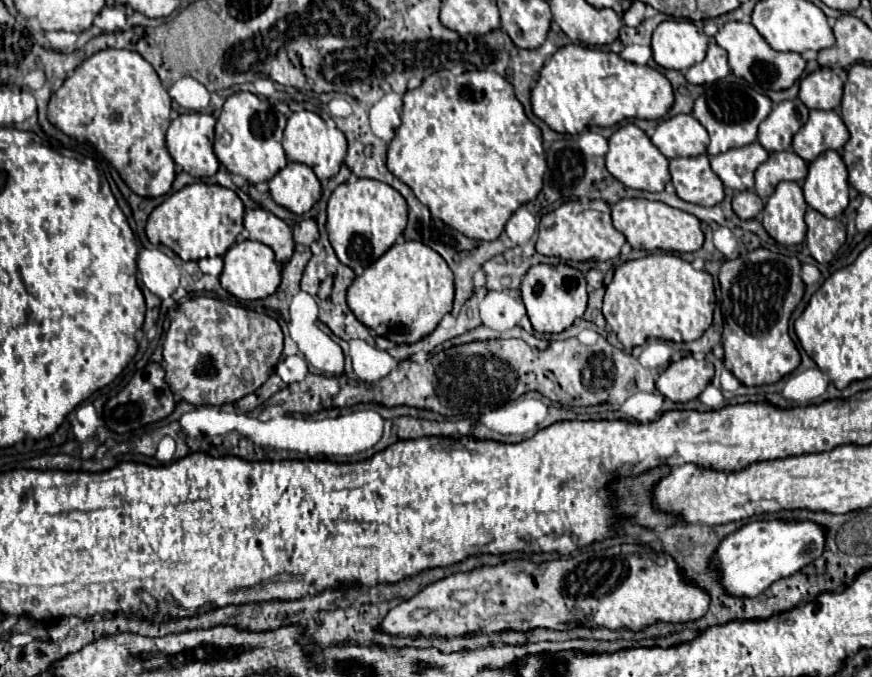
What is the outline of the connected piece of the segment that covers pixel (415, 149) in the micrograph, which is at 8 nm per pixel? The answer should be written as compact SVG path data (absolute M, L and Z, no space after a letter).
M439 70L439 72L431 74L429 78L425 78L419 88L407 90L403 94L401 126L395 132L395 138L389 142L387 168L391 170L393 176L397 176L401 182L405 182L413 190L417 200L431 210L433 218L443 220L445 224L449 224L451 228L459 230L461 234L465 234L469 238L475 238L475 240L495 240L501 234L505 222L511 218L511 214L519 206L531 202L539 194L539 190L543 186L543 174L547 170L547 162L545 162L545 154L543 154L543 146L541 146L541 130L525 116L523 106L519 104L519 100L513 94L513 86L505 78L501 78L499 74L487 72L487 70L473 70L473 72L461 72L461 74L453 74L449 70Z

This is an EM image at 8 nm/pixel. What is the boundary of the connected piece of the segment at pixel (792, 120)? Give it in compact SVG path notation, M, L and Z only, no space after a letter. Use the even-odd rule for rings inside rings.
M799 98L775 104L771 114L759 124L759 144L767 152L789 150L793 134L807 122L807 116L809 110Z

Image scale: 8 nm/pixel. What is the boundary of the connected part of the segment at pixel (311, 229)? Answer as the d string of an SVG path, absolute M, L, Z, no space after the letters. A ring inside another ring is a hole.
M313 218L309 220L303 220L299 224L295 224L293 228L293 238L297 244L303 244L303 246L311 246L311 242L315 242L319 238L319 230L317 230L317 224Z

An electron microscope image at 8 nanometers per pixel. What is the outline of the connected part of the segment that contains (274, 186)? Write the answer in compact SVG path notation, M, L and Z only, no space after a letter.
M289 162L269 180L269 192L279 206L295 214L305 214L319 202L321 184L309 166Z

